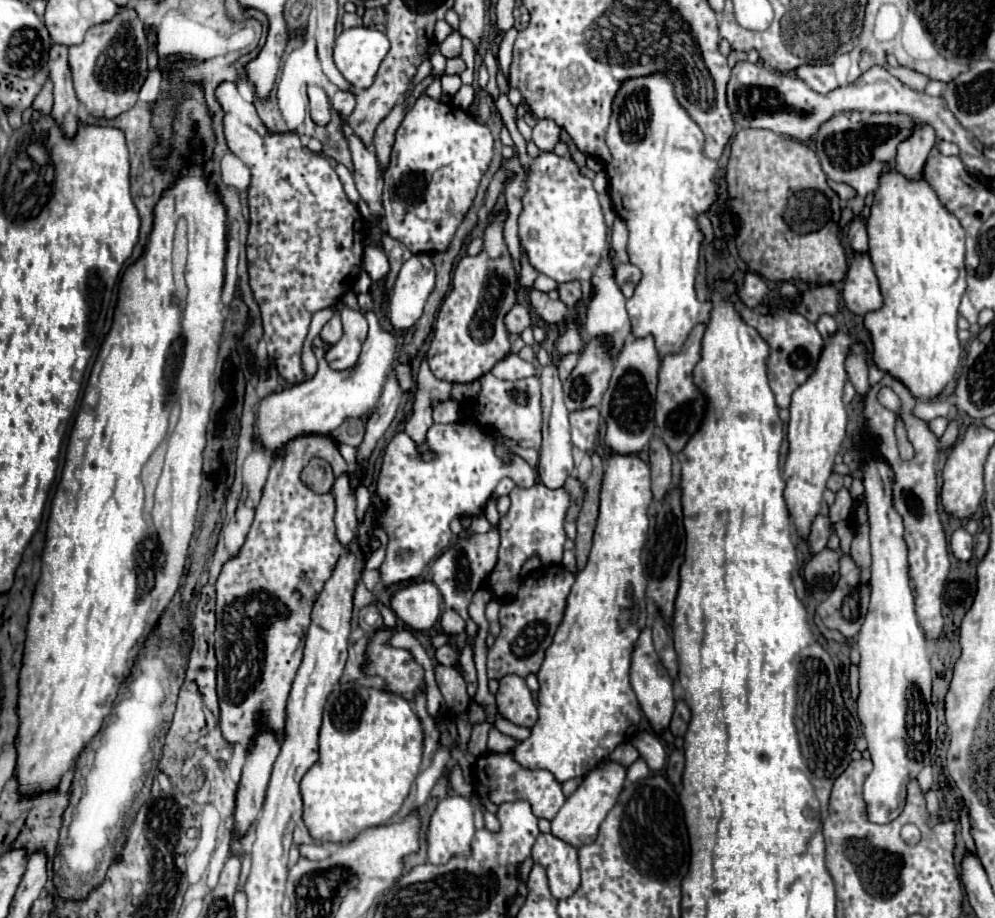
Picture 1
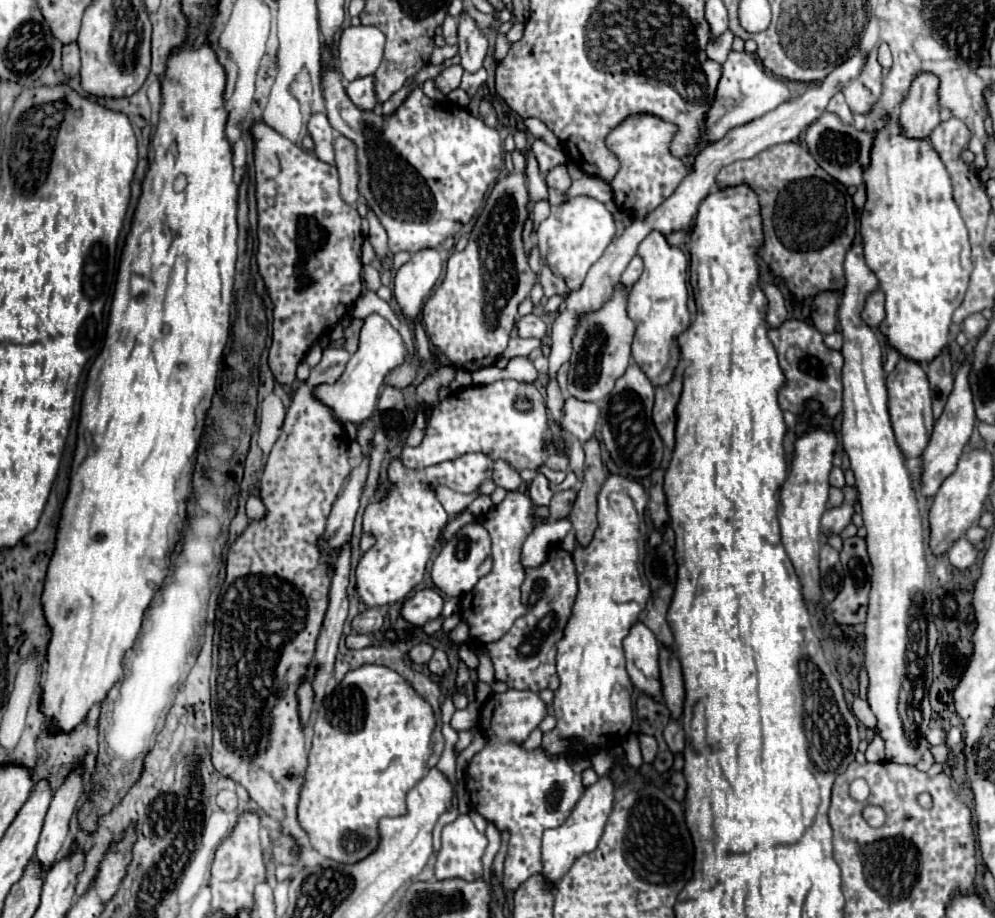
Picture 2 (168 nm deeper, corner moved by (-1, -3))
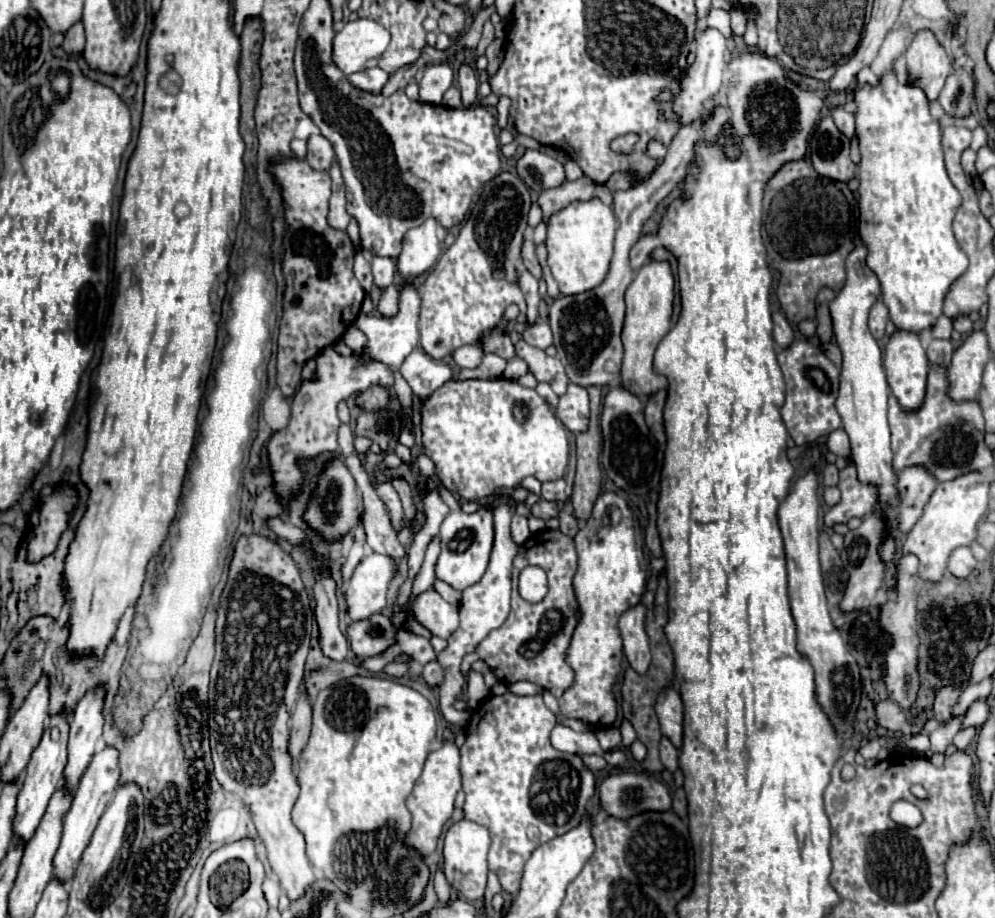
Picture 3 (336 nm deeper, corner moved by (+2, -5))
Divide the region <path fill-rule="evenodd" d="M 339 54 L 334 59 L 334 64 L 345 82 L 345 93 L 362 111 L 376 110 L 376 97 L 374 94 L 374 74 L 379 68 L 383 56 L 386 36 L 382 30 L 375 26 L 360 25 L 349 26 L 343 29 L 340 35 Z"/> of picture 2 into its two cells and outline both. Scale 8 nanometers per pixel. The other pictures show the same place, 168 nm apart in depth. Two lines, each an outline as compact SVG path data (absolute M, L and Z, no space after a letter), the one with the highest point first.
M352 25L343 29L340 37L338 43L339 54L335 57L334 64L342 74L343 82L354 82L359 78L374 76L384 56L386 36L382 30L375 26Z
M374 76L359 78L354 82L345 82L345 93L362 111L376 110L376 97L374 94Z

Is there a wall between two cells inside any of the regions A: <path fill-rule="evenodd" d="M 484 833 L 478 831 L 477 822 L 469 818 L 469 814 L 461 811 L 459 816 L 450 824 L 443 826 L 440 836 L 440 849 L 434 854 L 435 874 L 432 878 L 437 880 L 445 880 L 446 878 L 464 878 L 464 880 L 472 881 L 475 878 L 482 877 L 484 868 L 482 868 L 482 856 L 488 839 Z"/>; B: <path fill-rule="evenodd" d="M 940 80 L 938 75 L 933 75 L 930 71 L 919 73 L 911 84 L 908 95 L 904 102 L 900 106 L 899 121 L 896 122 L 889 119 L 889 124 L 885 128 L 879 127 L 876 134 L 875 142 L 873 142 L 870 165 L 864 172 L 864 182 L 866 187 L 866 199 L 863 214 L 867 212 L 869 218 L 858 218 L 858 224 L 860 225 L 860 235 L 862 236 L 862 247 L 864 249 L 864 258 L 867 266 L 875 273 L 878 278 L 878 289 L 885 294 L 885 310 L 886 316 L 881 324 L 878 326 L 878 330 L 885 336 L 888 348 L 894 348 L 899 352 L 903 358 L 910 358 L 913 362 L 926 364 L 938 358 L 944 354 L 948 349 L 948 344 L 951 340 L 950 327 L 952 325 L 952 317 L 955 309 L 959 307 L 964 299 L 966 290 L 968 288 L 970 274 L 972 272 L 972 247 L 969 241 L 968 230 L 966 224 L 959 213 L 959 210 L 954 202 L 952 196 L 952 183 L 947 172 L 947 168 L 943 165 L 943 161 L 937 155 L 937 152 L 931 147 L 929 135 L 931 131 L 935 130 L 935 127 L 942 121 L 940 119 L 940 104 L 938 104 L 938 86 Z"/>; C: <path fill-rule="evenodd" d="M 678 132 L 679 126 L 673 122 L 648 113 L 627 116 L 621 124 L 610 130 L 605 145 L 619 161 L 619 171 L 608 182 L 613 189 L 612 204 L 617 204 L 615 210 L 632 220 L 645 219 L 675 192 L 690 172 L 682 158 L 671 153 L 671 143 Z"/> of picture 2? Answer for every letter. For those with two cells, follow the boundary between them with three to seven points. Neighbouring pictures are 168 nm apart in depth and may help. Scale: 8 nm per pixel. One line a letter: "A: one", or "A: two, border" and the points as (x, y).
A: one
B: two, border (897, 122), (905, 136), (911, 139), (928, 139)
C: one

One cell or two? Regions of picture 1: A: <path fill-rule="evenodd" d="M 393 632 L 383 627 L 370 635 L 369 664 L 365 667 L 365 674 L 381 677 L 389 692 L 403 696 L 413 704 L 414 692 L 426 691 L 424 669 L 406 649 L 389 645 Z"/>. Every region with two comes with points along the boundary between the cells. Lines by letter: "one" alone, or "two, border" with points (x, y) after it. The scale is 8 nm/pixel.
A: one

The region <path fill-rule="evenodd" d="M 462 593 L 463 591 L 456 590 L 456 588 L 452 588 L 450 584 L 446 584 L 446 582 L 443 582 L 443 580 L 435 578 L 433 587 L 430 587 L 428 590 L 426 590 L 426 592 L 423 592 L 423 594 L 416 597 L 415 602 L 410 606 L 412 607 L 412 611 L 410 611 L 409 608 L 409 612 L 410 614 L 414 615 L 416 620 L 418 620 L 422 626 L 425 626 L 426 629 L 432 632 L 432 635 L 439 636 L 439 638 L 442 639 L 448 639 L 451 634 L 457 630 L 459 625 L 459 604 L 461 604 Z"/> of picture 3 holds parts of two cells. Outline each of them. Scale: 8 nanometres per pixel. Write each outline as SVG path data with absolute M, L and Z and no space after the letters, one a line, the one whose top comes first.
M435 578L433 588L442 596L442 598L444 598L444 600L446 600L446 602L449 602L453 606L459 606L459 604L461 604L463 591L452 588L450 584L446 584L446 582L443 582L443 580L438 578Z
M430 587L426 592L423 592L423 594L420 594L418 597L416 597L415 602L411 604L412 611L409 612L410 614L414 615L416 620L422 624L422 626L425 626L426 629L428 629L430 632L432 632L432 635L439 636L439 638L442 639L448 639L452 633L454 633L455 630L457 630L459 625L459 606L453 606L449 602L446 602L436 590L434 590L433 587Z

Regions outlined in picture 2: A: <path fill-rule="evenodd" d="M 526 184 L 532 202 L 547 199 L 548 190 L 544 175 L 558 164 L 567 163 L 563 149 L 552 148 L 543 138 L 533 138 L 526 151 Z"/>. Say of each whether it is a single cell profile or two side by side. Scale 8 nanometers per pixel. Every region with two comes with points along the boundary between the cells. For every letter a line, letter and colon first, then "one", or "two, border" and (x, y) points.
A: two, border (529, 149), (534, 154), (538, 169), (543, 175)

